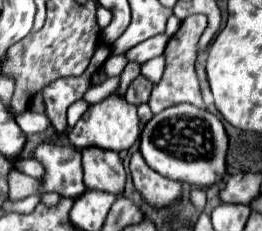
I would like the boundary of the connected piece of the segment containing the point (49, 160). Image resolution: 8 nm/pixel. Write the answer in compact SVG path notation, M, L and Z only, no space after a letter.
M41 144L37 146L37 160L45 166L43 188L41 192L57 192L61 196L77 198L87 192L83 184L83 168L81 168L81 154L69 146L55 146L55 144Z

